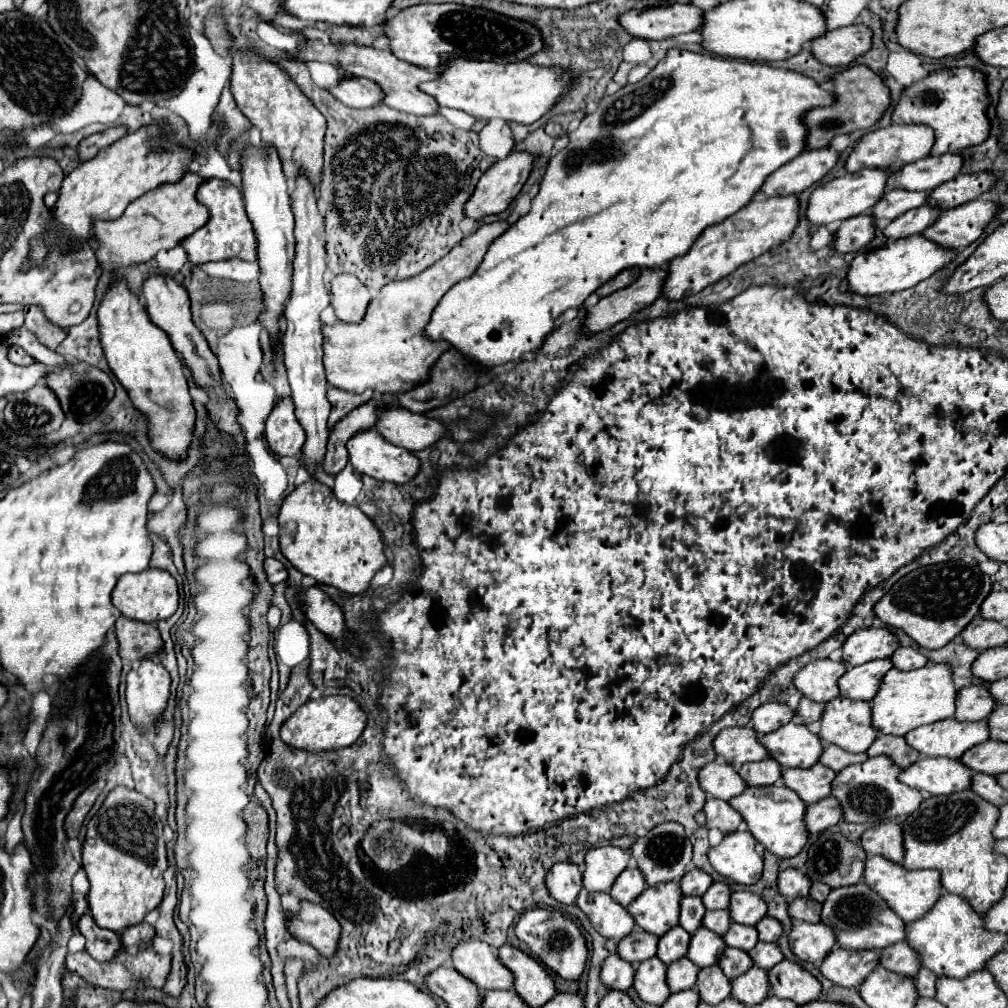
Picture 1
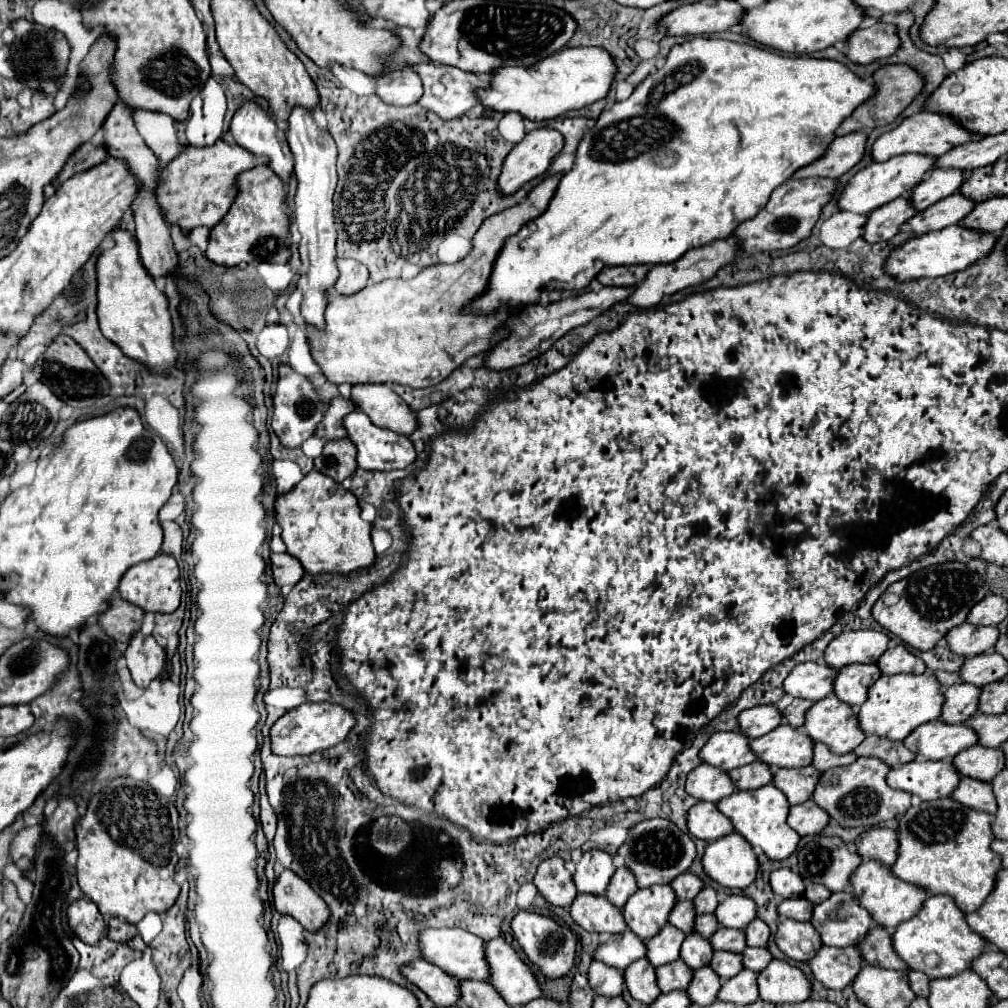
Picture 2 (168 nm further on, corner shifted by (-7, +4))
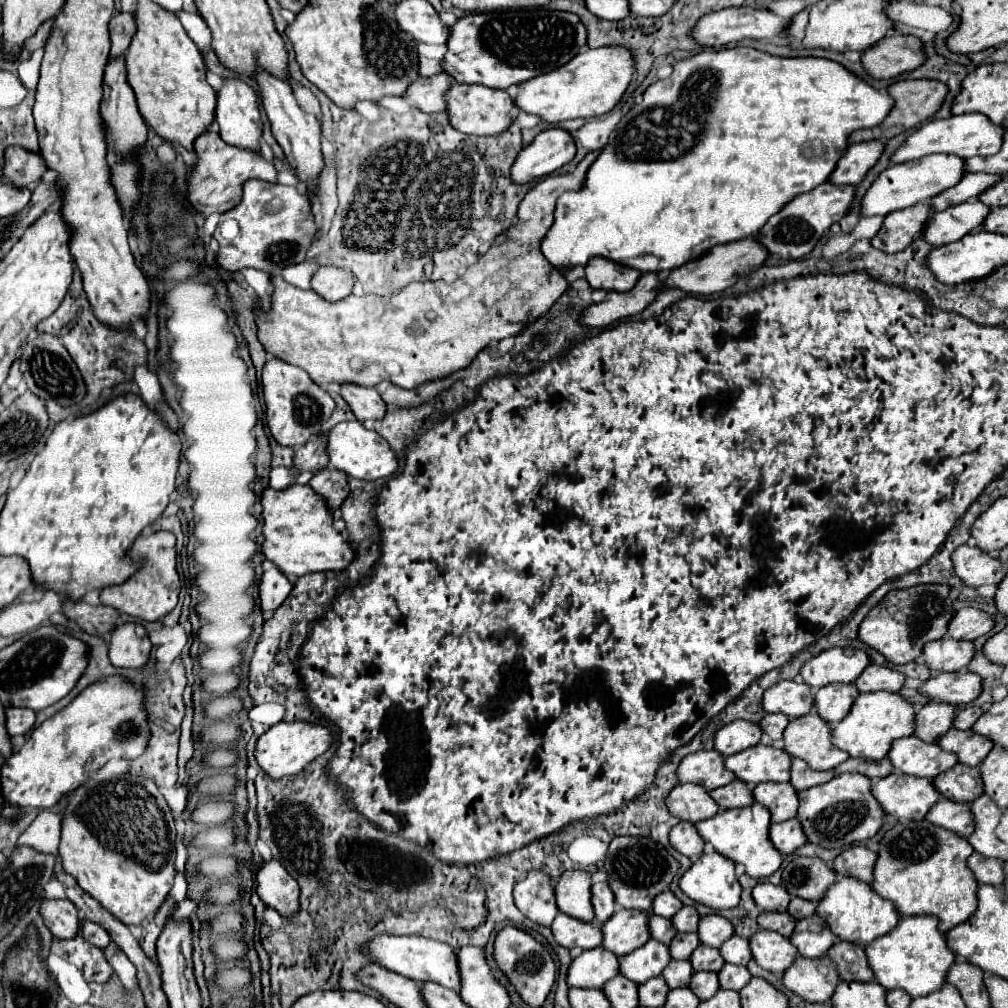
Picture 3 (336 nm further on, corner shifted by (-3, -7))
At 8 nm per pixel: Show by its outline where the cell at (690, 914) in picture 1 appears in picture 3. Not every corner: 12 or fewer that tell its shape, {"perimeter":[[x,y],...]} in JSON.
{"perimeter":[[649,916],[649,936],[669,944],[677,934],[671,920]]}

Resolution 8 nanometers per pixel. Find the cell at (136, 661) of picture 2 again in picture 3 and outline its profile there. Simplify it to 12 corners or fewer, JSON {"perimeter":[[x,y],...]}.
{"perimeter":[[119,624],[109,638],[109,660],[135,668],[149,660],[145,626]]}

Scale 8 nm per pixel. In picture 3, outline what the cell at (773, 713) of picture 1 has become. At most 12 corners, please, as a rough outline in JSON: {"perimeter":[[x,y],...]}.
{"perimeter":[[753,722],[719,728],[713,748],[731,756],[761,740]]}

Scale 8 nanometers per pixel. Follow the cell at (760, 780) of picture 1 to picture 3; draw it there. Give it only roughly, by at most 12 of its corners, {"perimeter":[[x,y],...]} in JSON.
{"perimeter":[[733,780],[709,794],[721,810],[755,802],[745,782]]}

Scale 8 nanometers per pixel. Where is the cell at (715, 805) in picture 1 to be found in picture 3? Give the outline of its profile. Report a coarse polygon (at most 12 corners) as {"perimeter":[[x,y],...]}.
{"perimeter":[[679,822],[669,844],[679,854],[697,860],[705,842],[695,826]]}

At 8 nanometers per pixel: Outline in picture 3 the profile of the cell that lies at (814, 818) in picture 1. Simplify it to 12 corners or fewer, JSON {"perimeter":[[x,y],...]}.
{"perimeter":[[799,820],[771,824],[769,838],[785,856],[807,842]]}

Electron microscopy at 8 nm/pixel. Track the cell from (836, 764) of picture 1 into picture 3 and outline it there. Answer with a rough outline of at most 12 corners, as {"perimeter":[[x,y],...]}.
{"perimeter":[[791,760],[791,786],[797,792],[825,784],[835,774],[815,772],[803,760]]}

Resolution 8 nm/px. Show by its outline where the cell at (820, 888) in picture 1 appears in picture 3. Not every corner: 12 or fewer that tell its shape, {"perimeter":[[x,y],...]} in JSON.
{"perimeter":[[791,898],[787,912],[795,920],[815,914],[815,904]]}

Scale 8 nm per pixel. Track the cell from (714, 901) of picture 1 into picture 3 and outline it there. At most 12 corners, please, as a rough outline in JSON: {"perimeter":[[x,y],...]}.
{"perimeter":[[683,906],[673,918],[677,932],[697,932],[699,914]]}

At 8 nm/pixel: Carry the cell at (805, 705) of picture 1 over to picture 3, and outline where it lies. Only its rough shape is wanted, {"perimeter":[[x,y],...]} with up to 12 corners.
{"perimeter":[[765,714],[759,722],[763,734],[781,742],[789,718]]}

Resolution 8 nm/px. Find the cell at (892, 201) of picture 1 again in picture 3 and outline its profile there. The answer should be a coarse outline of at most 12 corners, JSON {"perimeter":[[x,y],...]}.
{"perimeter":[[967,172],[957,186],[933,198],[933,210],[977,198],[1001,180]]}

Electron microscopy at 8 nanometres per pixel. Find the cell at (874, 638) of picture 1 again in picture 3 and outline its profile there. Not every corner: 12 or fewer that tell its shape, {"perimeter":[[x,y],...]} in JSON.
{"perimeter":[[829,648],[807,660],[811,688],[851,684],[869,666],[857,648]]}

